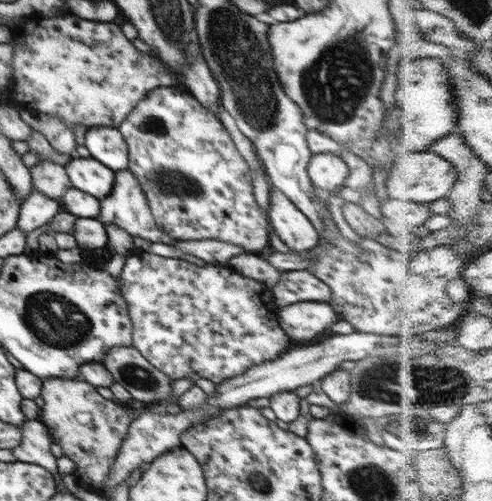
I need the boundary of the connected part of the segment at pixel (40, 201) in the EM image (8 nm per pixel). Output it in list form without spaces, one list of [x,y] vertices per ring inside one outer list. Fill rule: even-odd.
[[[32,188],[31,193],[23,199],[20,205],[17,227],[24,233],[30,233],[46,223],[62,211],[60,202]]]

